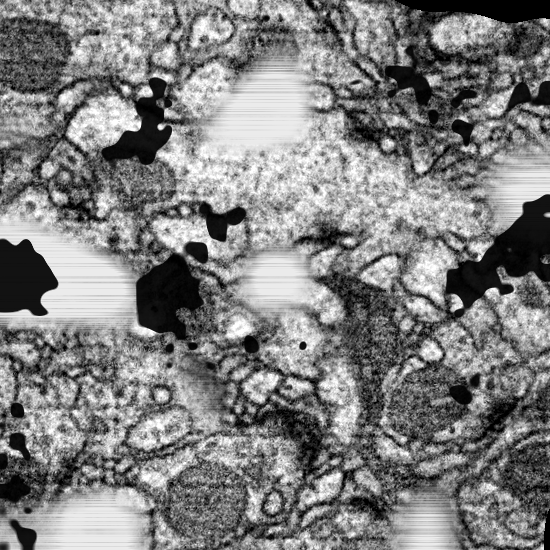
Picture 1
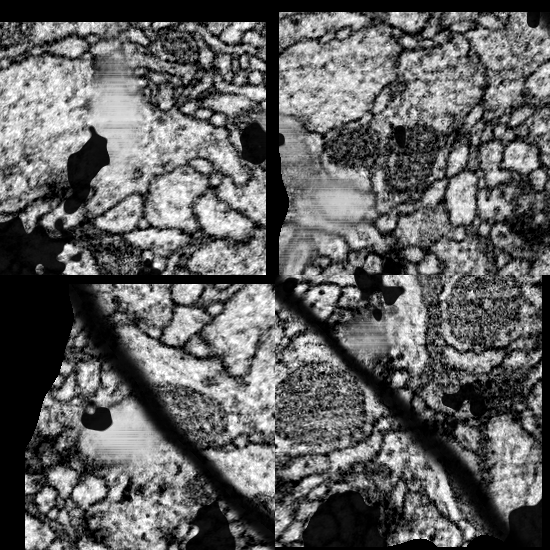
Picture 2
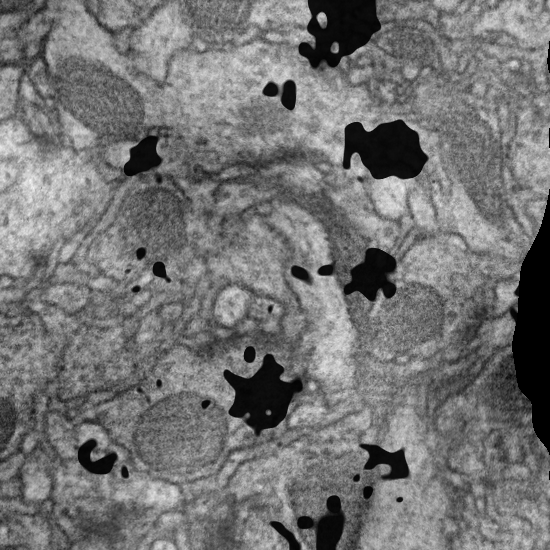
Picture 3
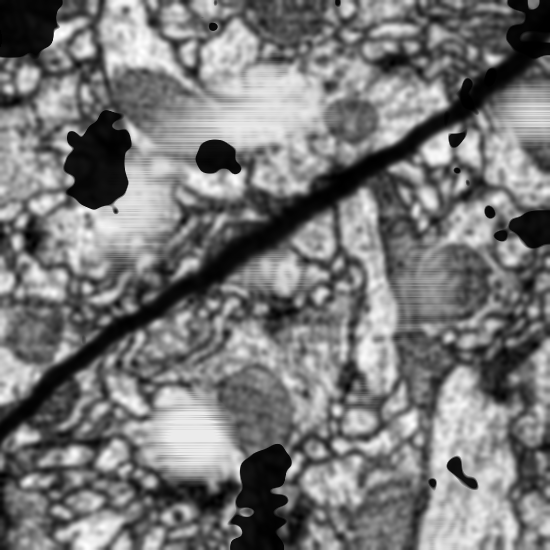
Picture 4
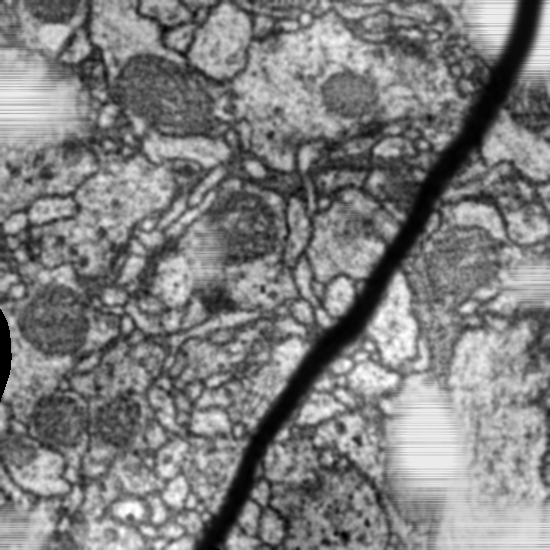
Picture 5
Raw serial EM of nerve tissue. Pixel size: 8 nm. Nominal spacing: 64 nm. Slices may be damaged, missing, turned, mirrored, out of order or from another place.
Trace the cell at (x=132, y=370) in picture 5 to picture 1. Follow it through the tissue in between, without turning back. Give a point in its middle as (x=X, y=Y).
(x=28, y=466)

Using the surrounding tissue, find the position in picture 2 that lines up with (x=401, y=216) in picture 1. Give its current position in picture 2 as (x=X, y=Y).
(x=146, y=154)

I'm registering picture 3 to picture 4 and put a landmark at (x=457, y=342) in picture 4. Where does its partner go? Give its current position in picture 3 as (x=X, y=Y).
(x=411, y=364)

